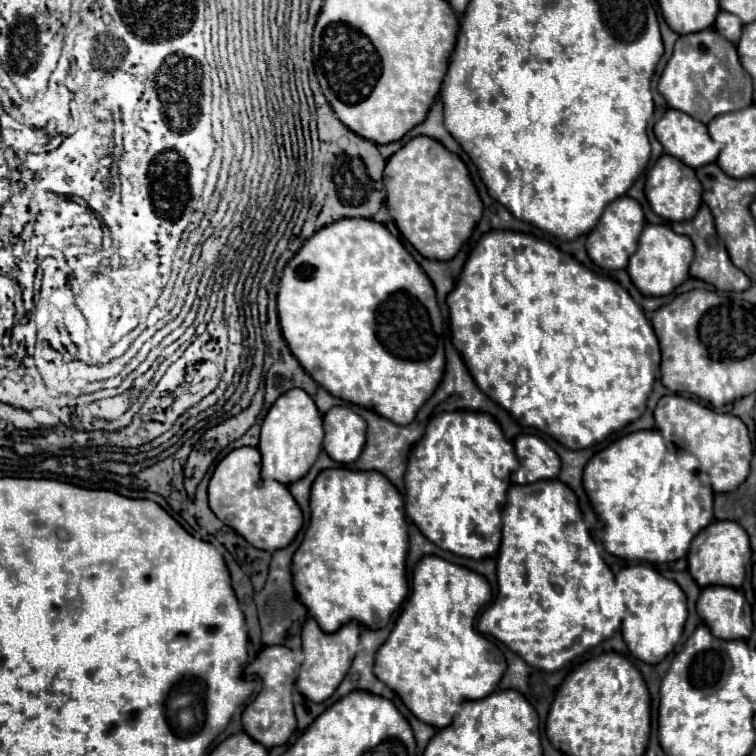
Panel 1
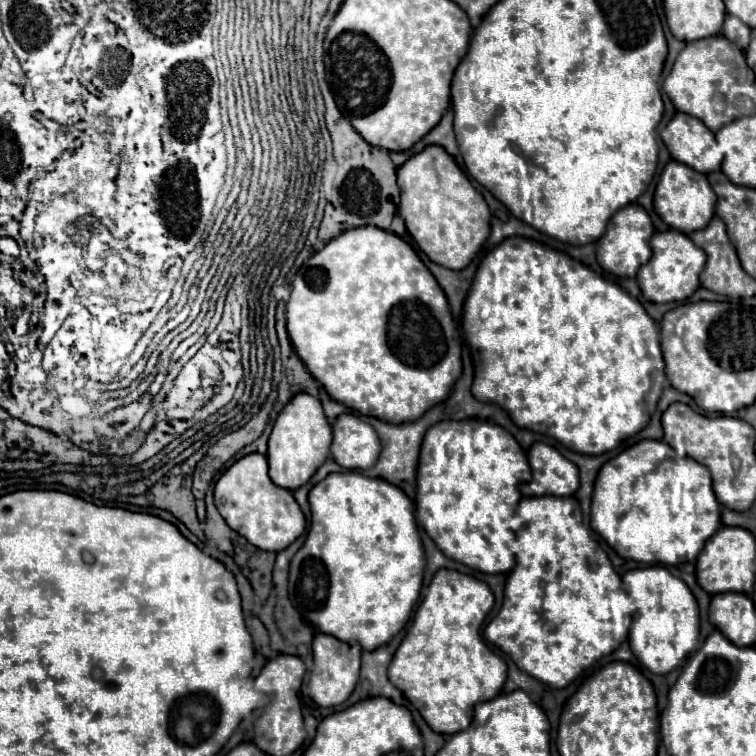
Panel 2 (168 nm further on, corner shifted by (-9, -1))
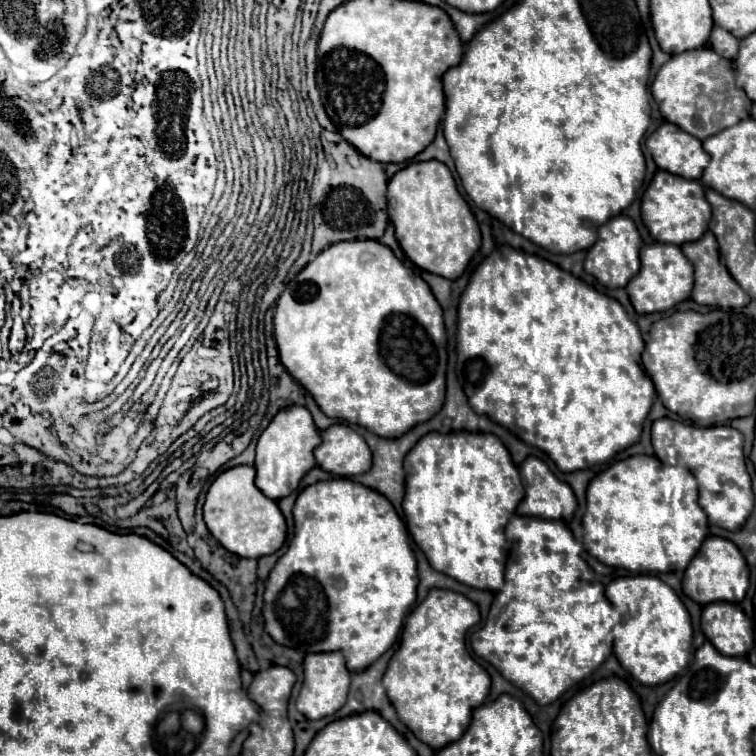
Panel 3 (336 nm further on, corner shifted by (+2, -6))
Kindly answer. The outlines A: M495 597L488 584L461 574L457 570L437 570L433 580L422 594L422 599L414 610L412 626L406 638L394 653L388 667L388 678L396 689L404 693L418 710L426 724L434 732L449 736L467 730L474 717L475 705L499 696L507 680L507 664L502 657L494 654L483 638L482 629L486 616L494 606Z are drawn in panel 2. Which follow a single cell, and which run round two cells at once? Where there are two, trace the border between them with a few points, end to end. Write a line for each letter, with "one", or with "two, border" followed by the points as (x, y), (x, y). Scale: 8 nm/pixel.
A: one

